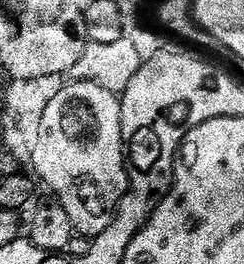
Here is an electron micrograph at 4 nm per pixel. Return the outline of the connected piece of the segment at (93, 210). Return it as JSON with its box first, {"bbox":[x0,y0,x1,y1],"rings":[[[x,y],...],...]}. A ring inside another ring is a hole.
{"bbox":[31,81,129,240],"rings":[[[70,81],[68,85],[60,87],[55,98],[40,111],[41,123],[35,131],[38,144],[31,170],[41,182],[45,181],[55,193],[61,194],[57,196],[66,208],[74,231],[78,235],[86,234],[86,239],[92,240],[112,224],[115,211],[129,190],[129,171],[121,145],[121,99],[94,82]]]}

